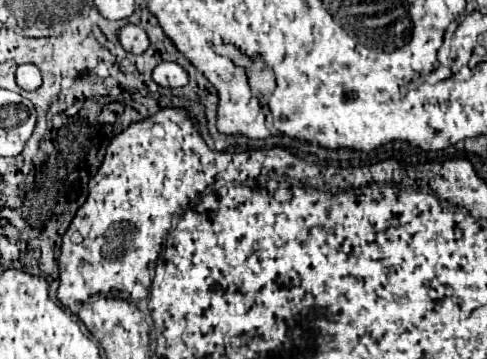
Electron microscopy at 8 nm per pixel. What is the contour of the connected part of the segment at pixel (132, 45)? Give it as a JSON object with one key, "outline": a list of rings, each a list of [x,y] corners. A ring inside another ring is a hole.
{"outline":[[[135,24],[123,26],[119,42],[127,52],[133,52],[133,54],[143,54],[149,48],[149,38],[147,38],[145,30]]]}

